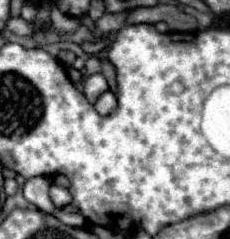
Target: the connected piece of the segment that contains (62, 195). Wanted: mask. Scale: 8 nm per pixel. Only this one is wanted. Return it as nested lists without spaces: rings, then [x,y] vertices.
[[[51,185],[51,199],[53,199],[53,203],[57,205],[57,207],[65,207],[65,205],[69,205],[71,203],[71,191],[69,189],[65,189],[65,187],[61,187],[61,185]]]

